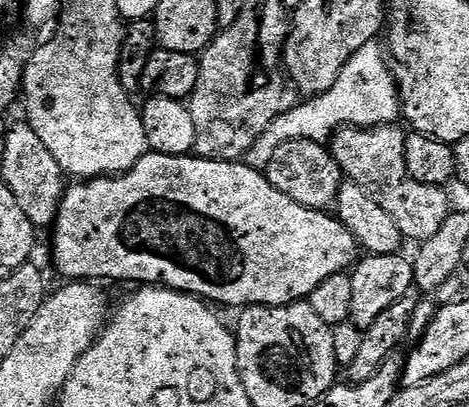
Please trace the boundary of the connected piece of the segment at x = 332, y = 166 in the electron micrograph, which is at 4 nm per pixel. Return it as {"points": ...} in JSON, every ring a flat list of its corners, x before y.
{"points":[[310,140,283,142,283,146,271,154,269,165,263,171,279,194,287,194,287,198,299,202,299,206,307,206,316,212,324,212,336,205,343,183,341,167,335,162,332,151,325,144]]}

